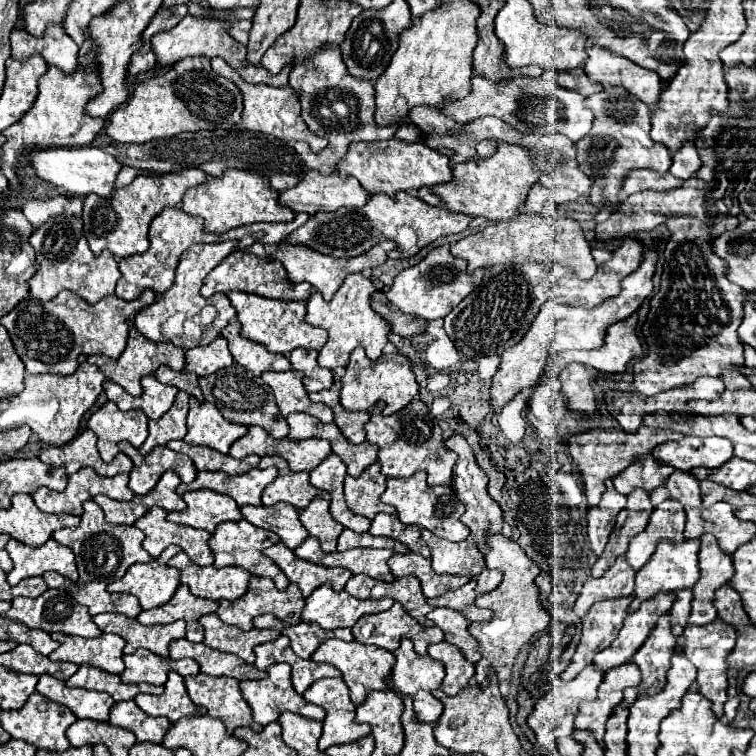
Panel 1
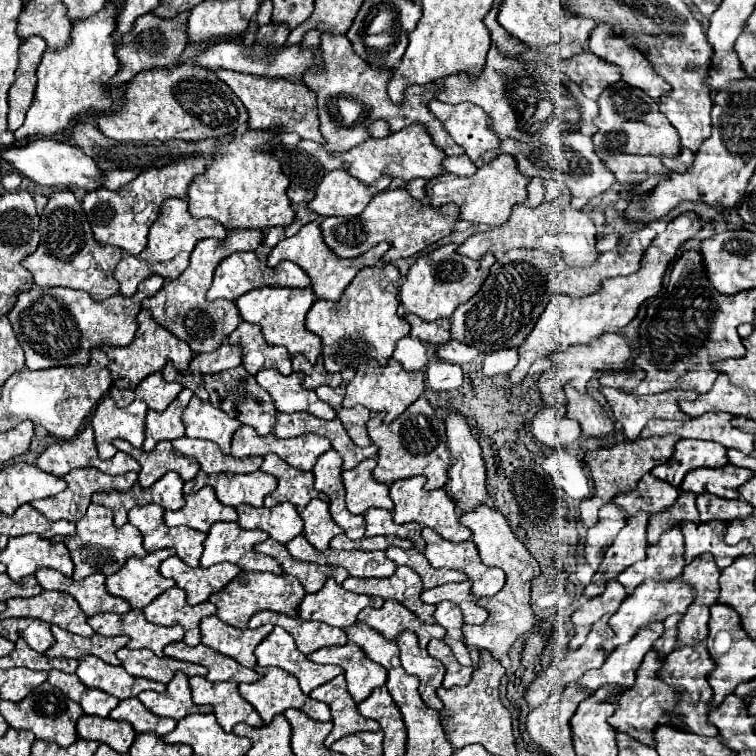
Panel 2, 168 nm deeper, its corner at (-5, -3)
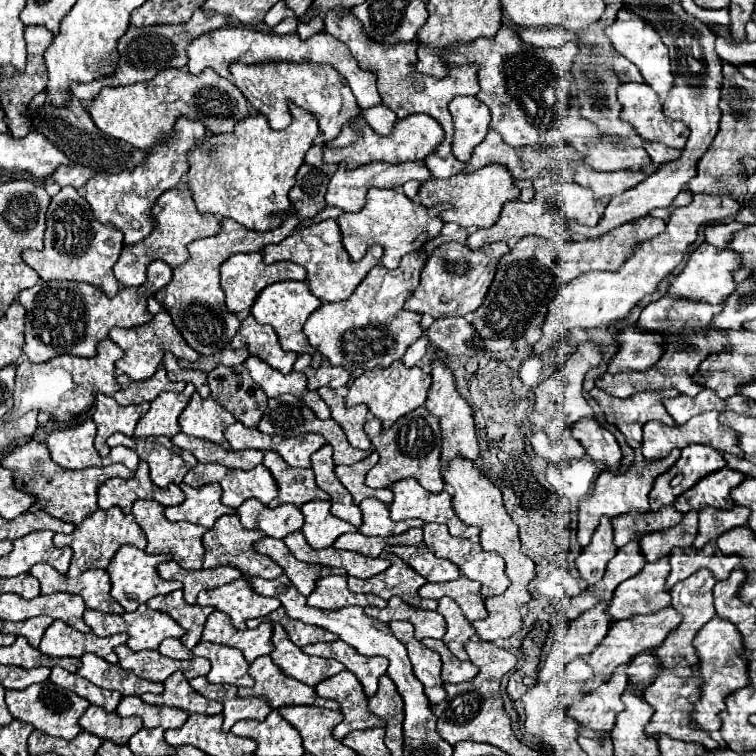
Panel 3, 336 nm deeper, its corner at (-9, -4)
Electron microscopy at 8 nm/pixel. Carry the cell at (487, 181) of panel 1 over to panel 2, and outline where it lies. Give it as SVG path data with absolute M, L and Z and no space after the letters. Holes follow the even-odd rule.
M501 154L501 156L493 158L491 162L483 164L481 168L477 168L477 172L473 176L467 176L467 178L445 172L445 174L429 180L425 186L425 192L427 192L427 198L433 206L441 206L447 202L457 204L461 210L459 220L469 220L473 224L499 226L509 218L511 208L515 204L525 202L527 184L529 184L529 178L517 170L515 160L511 156Z

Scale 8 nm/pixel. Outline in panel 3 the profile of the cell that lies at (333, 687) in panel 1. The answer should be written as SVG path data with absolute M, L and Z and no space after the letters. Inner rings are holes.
M343 671L315 687L317 695L323 699L335 699L341 705L343 721L333 729L335 739L343 739L355 729L371 729L371 727L385 727L385 721L369 713L367 697L351 671Z

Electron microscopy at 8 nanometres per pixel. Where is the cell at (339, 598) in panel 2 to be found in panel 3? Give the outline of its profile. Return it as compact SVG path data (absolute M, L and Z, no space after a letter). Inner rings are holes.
M329 575L317 581L315 591L307 597L307 605L323 609L323 611L339 611L347 605L375 605L375 607L385 607L387 601L381 597L371 597L371 595L357 595L347 589L347 579L339 575Z

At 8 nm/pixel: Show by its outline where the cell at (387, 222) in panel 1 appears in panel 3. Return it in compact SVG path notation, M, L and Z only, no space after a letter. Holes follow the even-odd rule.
M369 189L365 207L359 213L339 215L337 223L343 237L343 247L347 249L353 261L359 261L365 255L365 251L377 243L385 249L385 259L391 257L391 265L389 261L385 261L385 267L395 269L403 255L421 249L425 243L433 241L441 233L445 223L439 217L439 213L447 209L449 209L449 203L437 203L433 207L419 205L397 189Z

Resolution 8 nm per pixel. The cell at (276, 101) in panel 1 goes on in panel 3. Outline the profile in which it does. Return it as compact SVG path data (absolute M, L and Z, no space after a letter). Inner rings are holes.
M275 63L275 65L231 65L229 73L233 77L233 83L237 89L245 95L245 99L251 103L251 107L267 117L267 123L271 129L279 131L293 123L293 115L289 111L289 105L299 105L301 109L309 111L319 121L319 133L323 143L331 143L341 127L359 115L359 105L343 77L329 65L287 65L287 63Z

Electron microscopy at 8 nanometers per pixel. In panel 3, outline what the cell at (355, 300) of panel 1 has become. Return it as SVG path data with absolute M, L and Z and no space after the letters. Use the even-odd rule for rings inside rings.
M409 253L401 259L399 267L389 271L383 265L373 267L367 277L359 283L353 295L339 303L323 303L307 319L303 333L307 335L313 349L347 371L351 369L375 369L387 367L401 359L405 349L421 337L421 315L403 311L403 303L413 295L419 285L419 273L425 257Z

